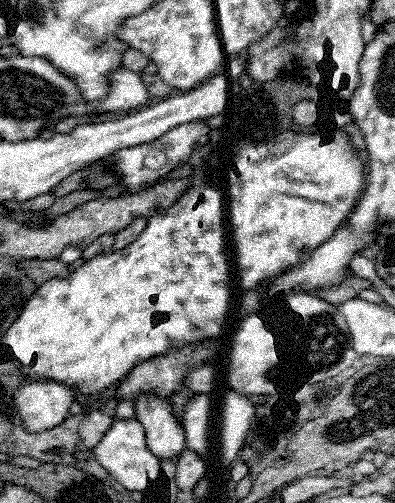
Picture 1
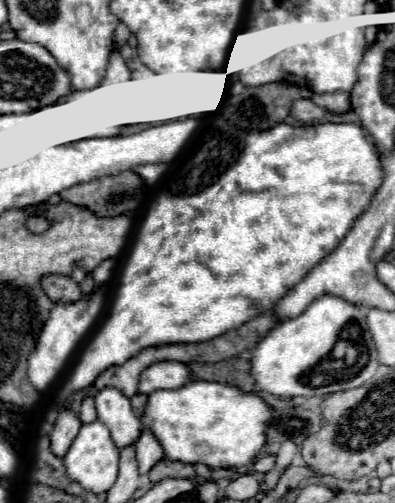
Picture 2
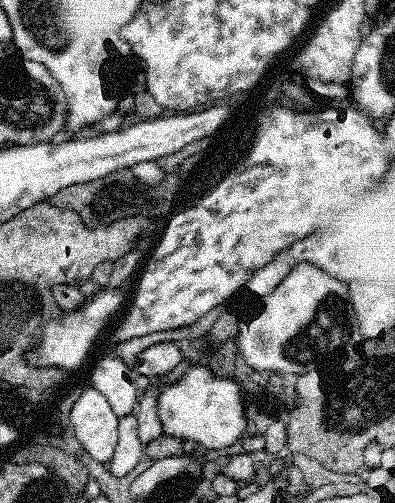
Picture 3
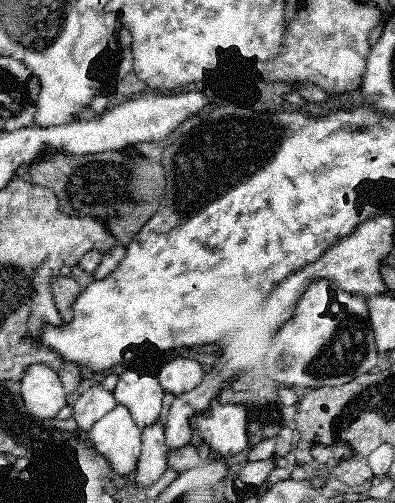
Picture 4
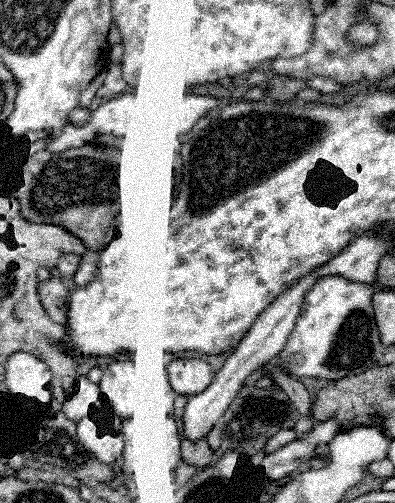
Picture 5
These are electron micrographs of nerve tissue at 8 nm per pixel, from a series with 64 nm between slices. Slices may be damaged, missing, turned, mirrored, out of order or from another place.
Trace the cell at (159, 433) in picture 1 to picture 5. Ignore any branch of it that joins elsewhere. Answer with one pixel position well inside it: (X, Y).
(121, 383)

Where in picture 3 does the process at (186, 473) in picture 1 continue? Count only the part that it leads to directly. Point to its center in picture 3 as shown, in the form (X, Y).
(150, 424)

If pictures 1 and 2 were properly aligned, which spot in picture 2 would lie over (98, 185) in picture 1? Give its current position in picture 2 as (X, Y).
(106, 201)

